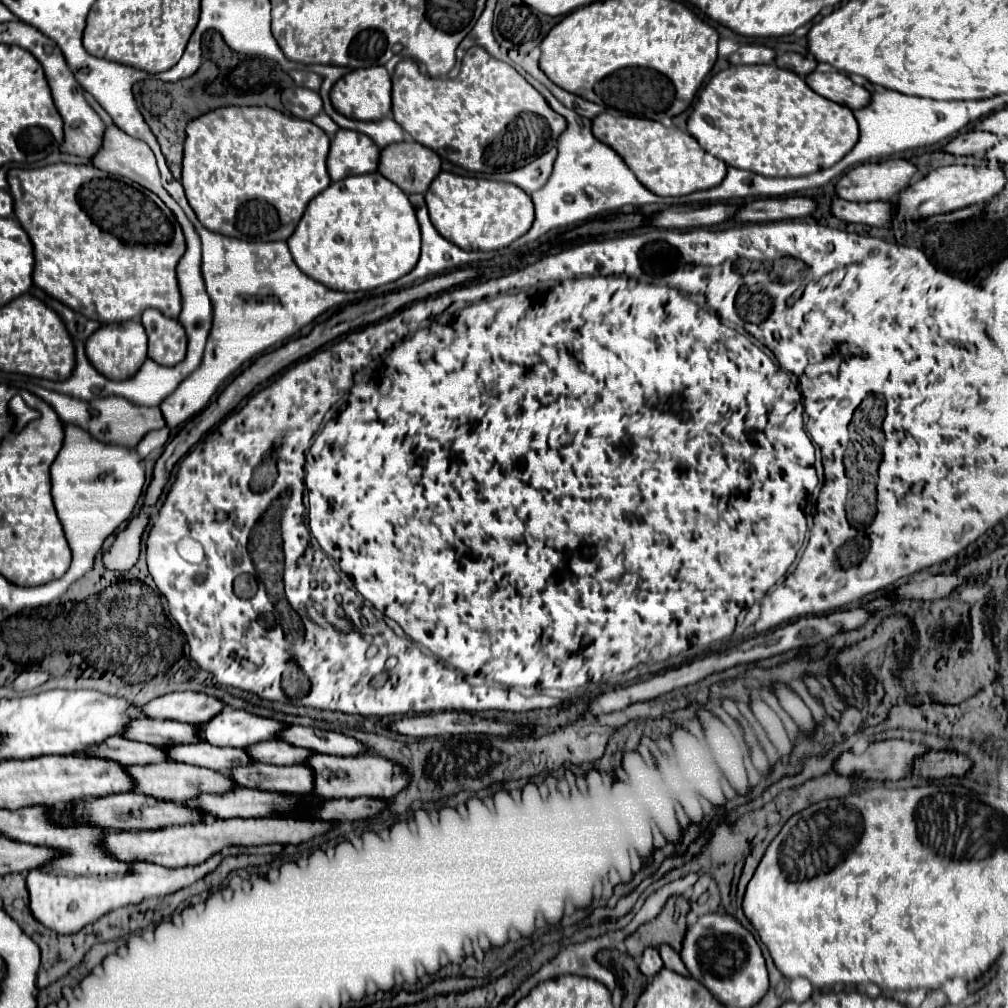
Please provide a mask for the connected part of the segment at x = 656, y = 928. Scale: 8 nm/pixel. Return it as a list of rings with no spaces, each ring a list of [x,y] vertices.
[[[672,895],[652,923],[642,925],[636,933],[624,939],[628,955],[638,959],[642,955],[642,949],[658,947],[662,943],[670,945],[674,951],[680,951],[680,943],[686,931],[688,909],[690,905],[684,897]]]

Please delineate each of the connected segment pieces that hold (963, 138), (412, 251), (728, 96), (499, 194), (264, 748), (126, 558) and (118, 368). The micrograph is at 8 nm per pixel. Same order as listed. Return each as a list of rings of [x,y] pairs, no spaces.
[[[968,131],[968,133],[960,133],[958,137],[954,137],[944,151],[954,153],[954,155],[984,155],[988,149],[992,149],[996,145],[998,137],[994,133],[988,131]]]
[[[366,173],[330,183],[328,189],[318,193],[290,235],[288,247],[294,263],[318,283],[336,291],[366,291],[396,281],[414,269],[420,255],[420,227],[406,193],[380,173]]]
[[[732,65],[716,73],[702,89],[698,103],[688,117],[688,131],[704,151],[722,159],[726,165],[746,169],[764,177],[800,177],[836,165],[856,143],[858,123],[854,113],[816,91],[806,81],[786,69],[770,65]]]
[[[440,171],[426,191],[426,205],[436,231],[466,251],[496,251],[522,237],[534,221],[532,199],[512,183],[462,177]]]
[[[262,741],[254,747],[250,747],[250,753],[258,757],[260,763],[272,763],[272,765],[300,765],[306,763],[312,755],[316,755],[312,749],[296,747],[286,741]]]
[[[146,509],[128,525],[126,531],[122,531],[112,547],[104,553],[104,565],[114,571],[128,571],[140,555],[140,535],[148,523]]]
[[[132,319],[132,321],[110,323],[110,325],[100,327],[98,331],[94,331],[88,337],[86,355],[88,355],[90,363],[98,369],[98,373],[102,373],[108,379],[122,381],[122,379],[134,377],[138,373],[138,369],[142,367],[142,363],[148,359],[148,355],[146,355],[146,333],[144,333],[142,323],[138,319]]]

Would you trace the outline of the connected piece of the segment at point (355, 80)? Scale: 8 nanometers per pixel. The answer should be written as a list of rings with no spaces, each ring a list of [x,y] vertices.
[[[384,67],[354,69],[332,87],[330,99],[334,109],[350,119],[360,119],[360,121],[384,119],[390,115],[392,109],[392,77]]]

